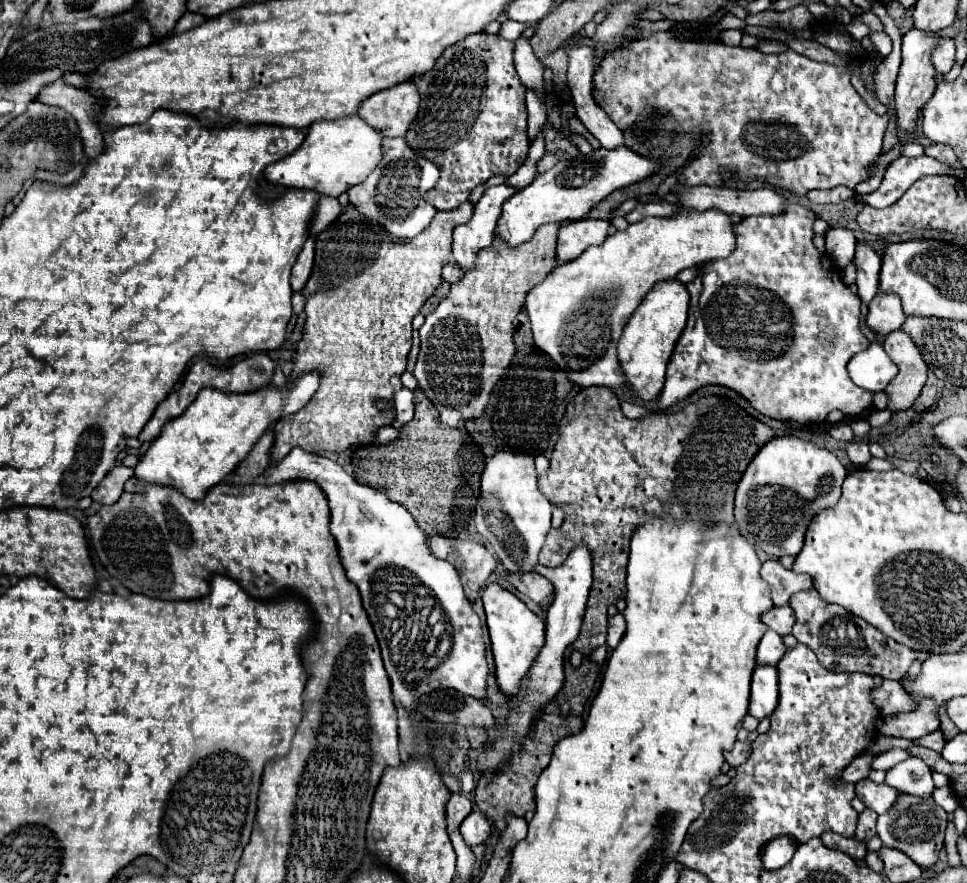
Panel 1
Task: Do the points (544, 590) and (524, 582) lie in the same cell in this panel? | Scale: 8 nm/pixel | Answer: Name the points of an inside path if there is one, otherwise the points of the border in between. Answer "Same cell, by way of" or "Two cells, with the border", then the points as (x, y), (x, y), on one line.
Same cell, by way of (535, 586)

